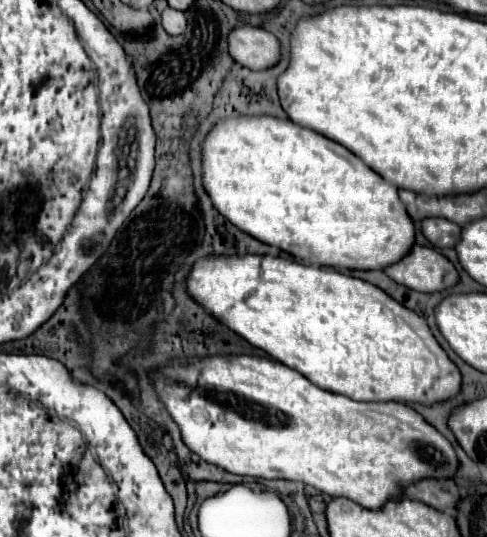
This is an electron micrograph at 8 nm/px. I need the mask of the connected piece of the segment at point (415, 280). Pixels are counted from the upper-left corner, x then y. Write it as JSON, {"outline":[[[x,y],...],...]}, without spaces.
{"outline":[[[412,245],[408,255],[388,265],[384,273],[396,283],[424,293],[442,291],[458,281],[454,265],[436,249],[422,245]]]}

